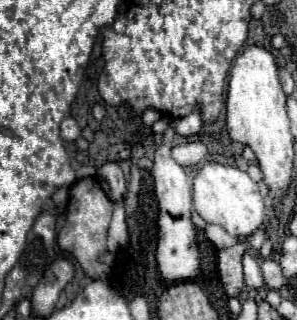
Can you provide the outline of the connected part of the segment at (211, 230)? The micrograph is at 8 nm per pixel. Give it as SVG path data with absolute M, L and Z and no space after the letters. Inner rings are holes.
M207 225L207 237L209 241L217 247L217 249L225 249L225 247L233 247L239 239L231 237L223 227L219 225Z

